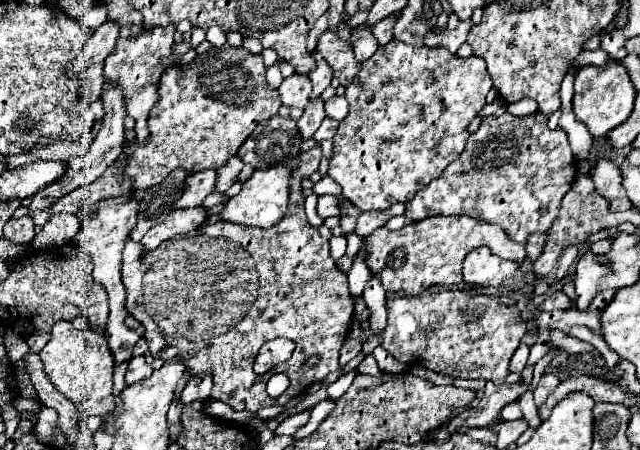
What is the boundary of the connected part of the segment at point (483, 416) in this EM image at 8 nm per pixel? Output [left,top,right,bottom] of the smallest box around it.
[447,382,529,434]

